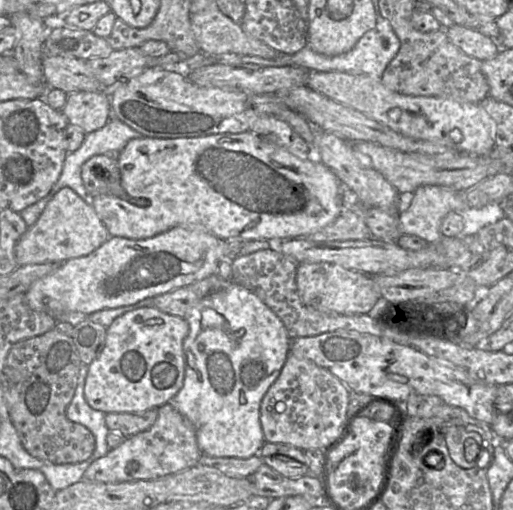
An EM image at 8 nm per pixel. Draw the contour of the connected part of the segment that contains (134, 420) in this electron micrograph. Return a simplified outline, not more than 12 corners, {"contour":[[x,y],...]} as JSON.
{"contour":[[158,409],[107,413],[112,432],[131,437],[152,427]]}

